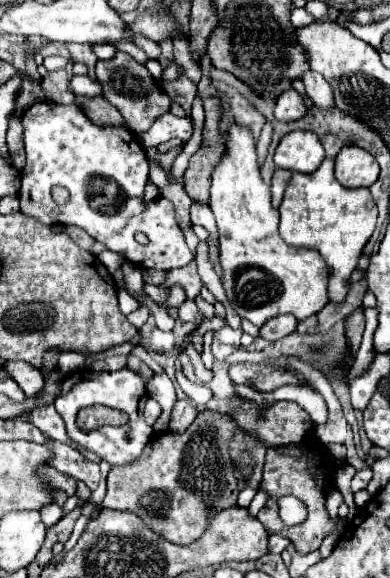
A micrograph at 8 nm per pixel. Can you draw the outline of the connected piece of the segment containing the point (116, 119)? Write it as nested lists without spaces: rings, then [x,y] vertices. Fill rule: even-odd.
[[[78,96],[76,104],[80,104],[82,110],[86,110],[86,116],[98,126],[126,126],[120,112],[102,96],[92,98],[92,100]]]

